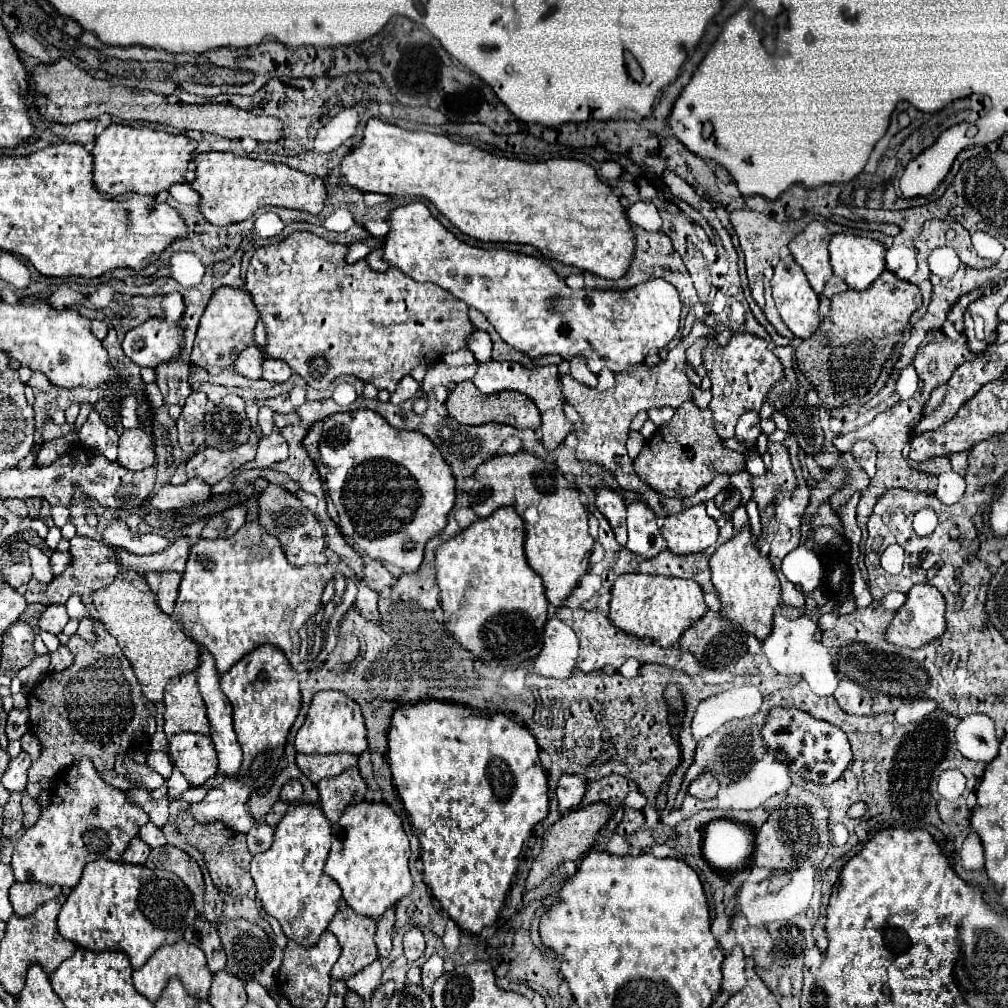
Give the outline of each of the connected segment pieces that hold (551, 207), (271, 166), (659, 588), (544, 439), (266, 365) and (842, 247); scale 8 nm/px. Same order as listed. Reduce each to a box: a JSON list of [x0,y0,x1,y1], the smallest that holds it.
[[341,119,635,279],[189,153,325,225],[609,575,707,647],[473,361,573,451],[261,359,291,383],[829,235,885,291]]

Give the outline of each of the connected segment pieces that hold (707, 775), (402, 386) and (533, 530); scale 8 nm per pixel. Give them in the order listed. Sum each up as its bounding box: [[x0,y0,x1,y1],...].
[[689,769,719,799],[391,375,419,403],[469,451,595,607]]

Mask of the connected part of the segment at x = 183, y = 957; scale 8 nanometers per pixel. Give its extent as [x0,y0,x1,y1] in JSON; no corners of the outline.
[133,939,213,1003]

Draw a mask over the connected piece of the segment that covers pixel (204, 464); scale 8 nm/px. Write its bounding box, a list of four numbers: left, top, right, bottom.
[186,431,259,485]

